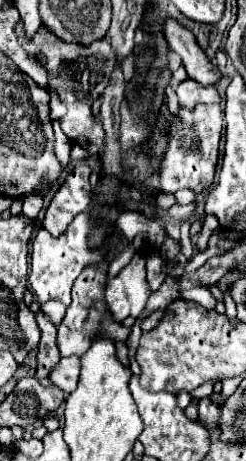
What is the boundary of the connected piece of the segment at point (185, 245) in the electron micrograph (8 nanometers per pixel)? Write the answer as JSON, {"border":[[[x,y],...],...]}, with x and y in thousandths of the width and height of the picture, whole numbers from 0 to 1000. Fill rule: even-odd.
{"border":[[[752,482],[732,490],[732,544],[772,560],[785,549],[785,534],[772,516],[772,486]]]}

